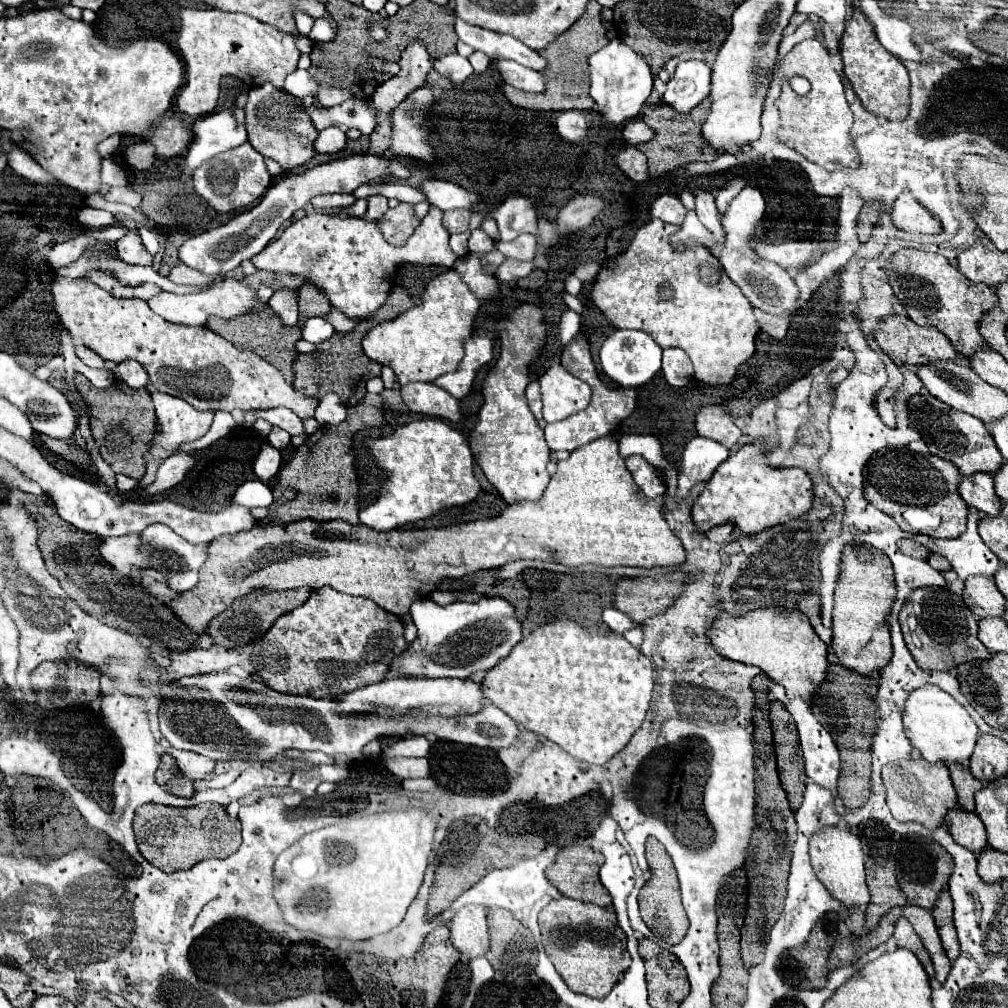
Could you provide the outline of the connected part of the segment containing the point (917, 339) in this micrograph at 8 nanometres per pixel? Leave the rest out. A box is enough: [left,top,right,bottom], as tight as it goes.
[875,315,957,365]

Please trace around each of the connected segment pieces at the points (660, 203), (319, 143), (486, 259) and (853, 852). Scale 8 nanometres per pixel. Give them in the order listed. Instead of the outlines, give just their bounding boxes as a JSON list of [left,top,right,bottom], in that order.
[[651,193,687,225],[315,127,347,155],[481,249,505,273],[809,827,869,909]]

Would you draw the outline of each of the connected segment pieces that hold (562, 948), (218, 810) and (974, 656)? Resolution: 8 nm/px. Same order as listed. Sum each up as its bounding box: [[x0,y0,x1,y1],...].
[[539,897,631,999],[133,803,241,873],[901,601,991,671]]

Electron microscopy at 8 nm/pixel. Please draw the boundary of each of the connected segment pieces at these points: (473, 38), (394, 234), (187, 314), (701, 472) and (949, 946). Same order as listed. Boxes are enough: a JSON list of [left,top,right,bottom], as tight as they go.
[[455,19,549,73],[377,203,419,247],[147,279,267,327],[677,437,729,499],[931,889,959,961]]

